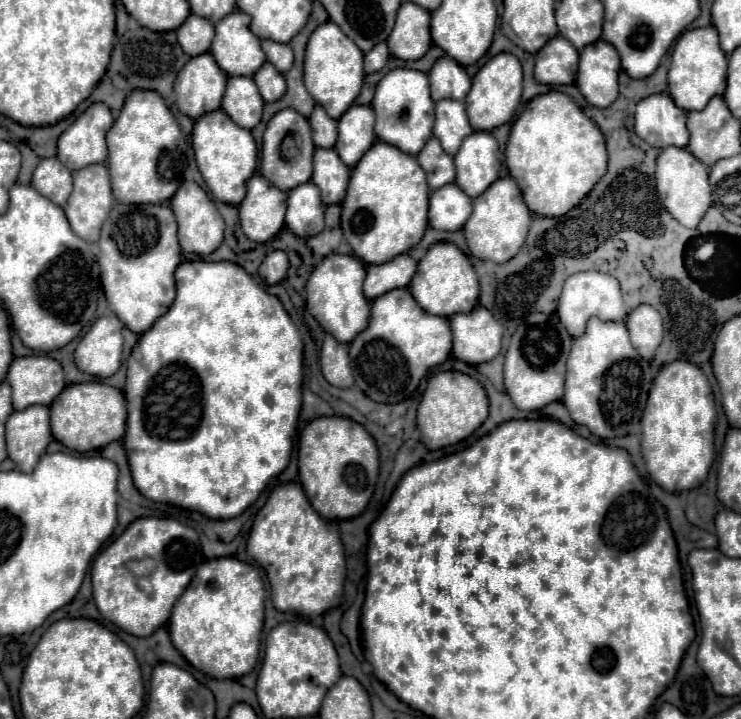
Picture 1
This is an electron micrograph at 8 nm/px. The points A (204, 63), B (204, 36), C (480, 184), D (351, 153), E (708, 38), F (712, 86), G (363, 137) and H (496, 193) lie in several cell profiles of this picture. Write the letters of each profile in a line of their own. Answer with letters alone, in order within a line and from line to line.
A
B
C
D G
E F
H

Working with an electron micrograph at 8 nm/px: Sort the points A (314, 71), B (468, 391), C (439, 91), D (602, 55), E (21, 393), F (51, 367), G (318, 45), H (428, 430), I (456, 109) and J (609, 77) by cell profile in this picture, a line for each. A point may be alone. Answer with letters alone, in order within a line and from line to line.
A G
B H
C
D J
E F
I

